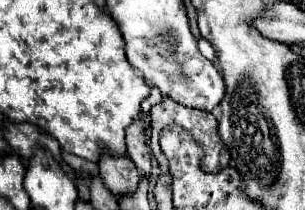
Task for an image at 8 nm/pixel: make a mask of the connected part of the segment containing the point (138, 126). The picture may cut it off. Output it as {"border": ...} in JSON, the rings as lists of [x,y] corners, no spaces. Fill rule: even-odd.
{"border":[[[141,112],[139,120],[135,120],[127,128],[127,154],[135,162],[135,166],[139,168],[141,174],[151,172],[151,152],[149,152],[147,138],[145,138],[147,124],[149,124],[149,114]]]}

